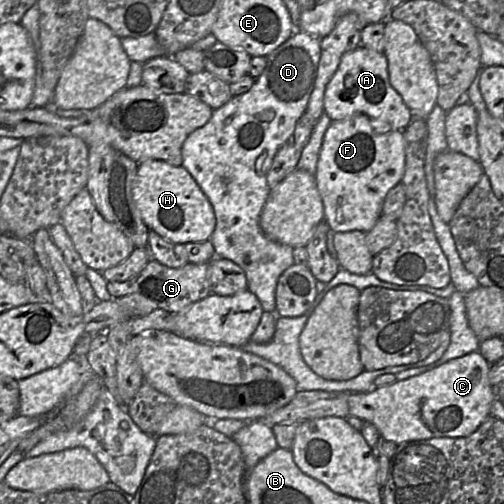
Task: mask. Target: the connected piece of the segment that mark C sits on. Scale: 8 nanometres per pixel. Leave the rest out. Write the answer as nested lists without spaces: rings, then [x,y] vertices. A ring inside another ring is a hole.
[[[480,351],[471,352],[405,380],[372,388],[365,393],[352,393],[349,398],[350,416],[372,423],[382,438],[397,444],[437,437],[468,437],[490,416],[491,405],[497,398],[496,387],[489,381],[490,366]]]

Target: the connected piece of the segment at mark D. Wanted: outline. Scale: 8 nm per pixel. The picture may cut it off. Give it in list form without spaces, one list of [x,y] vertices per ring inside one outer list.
[[[295,31],[266,57],[267,65],[251,89],[233,96],[226,104],[213,110],[210,120],[193,131],[181,149],[182,167],[195,179],[214,209],[216,226],[209,241],[215,248],[215,257],[232,260],[244,270],[248,290],[259,299],[265,312],[275,312],[277,281],[287,268],[294,265],[293,248],[269,239],[260,228],[260,215],[271,190],[267,184],[267,175],[277,151],[292,141],[296,124],[306,111],[321,55],[319,41],[305,32]]]

